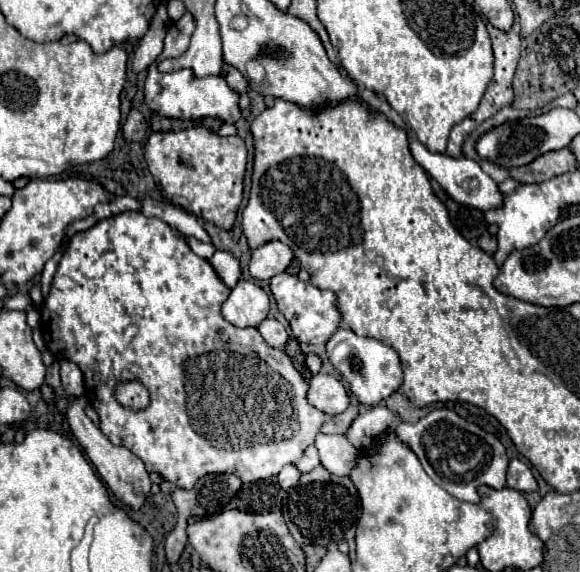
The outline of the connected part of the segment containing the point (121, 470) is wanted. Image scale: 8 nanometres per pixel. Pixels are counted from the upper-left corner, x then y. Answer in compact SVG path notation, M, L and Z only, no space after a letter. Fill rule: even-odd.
M78 397L78 399L68 407L68 421L70 421L70 427L72 427L74 437L76 437L76 439L80 441L80 445L86 449L90 461L94 463L94 467L96 467L96 471L100 473L100 477L104 479L104 483L112 489L112 493L114 493L122 503L126 503L128 507L140 509L142 503L146 501L148 493L150 493L150 487L152 487L152 481L150 481L150 477L148 477L148 471L144 469L144 463L142 463L132 451L128 451L126 447L112 445L112 443L100 433L100 429L86 417L84 405L86 405L86 399L84 399L84 397Z

